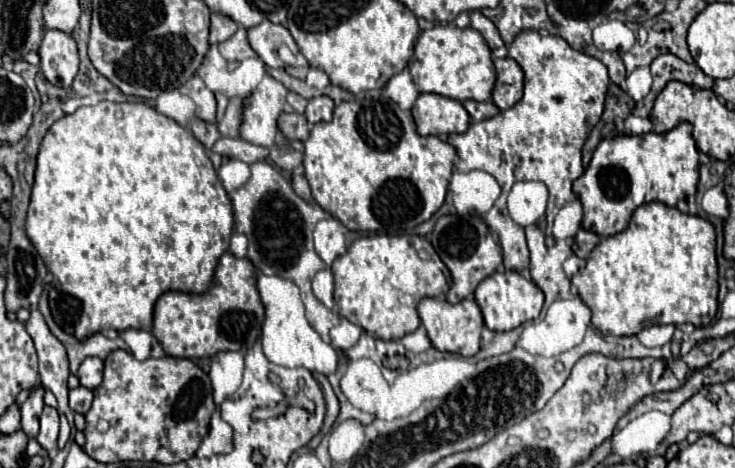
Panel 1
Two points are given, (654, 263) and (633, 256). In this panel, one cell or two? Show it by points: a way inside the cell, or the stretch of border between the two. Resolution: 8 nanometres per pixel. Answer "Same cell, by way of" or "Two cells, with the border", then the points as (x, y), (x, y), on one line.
Same cell, by way of (644, 262)

